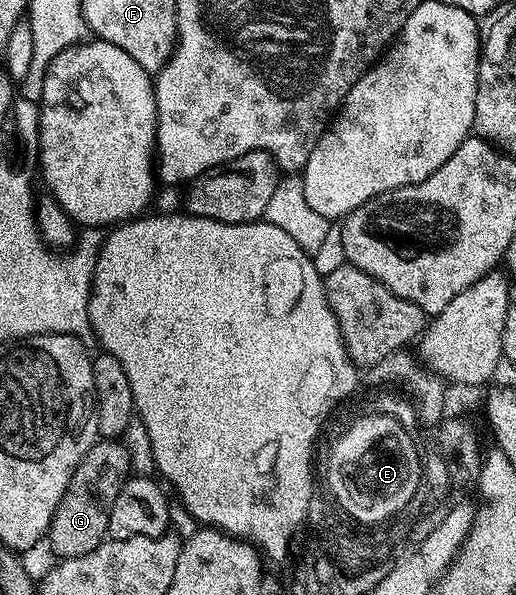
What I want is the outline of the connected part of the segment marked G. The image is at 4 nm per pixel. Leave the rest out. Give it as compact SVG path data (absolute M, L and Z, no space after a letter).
M99 440L95 442L92 448L76 464L72 472L72 480L68 480L68 488L60 500L60 504L54 513L54 519L50 525L48 543L59 555L59 559L68 559L72 557L84 556L85 553L92 552L107 537L106 529L108 520L112 512L112 504L116 504L116 496L120 488L124 488L127 478L131 477L132 467L130 464L130 453L122 440Z

